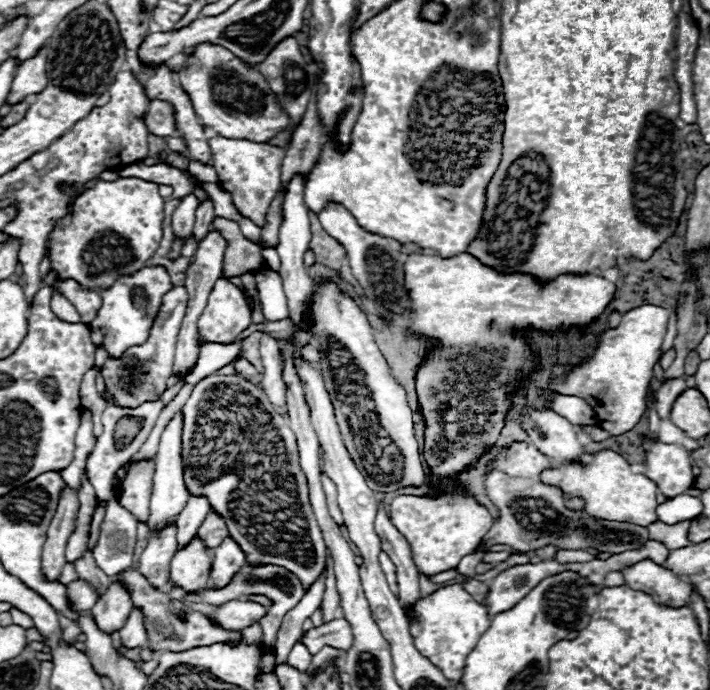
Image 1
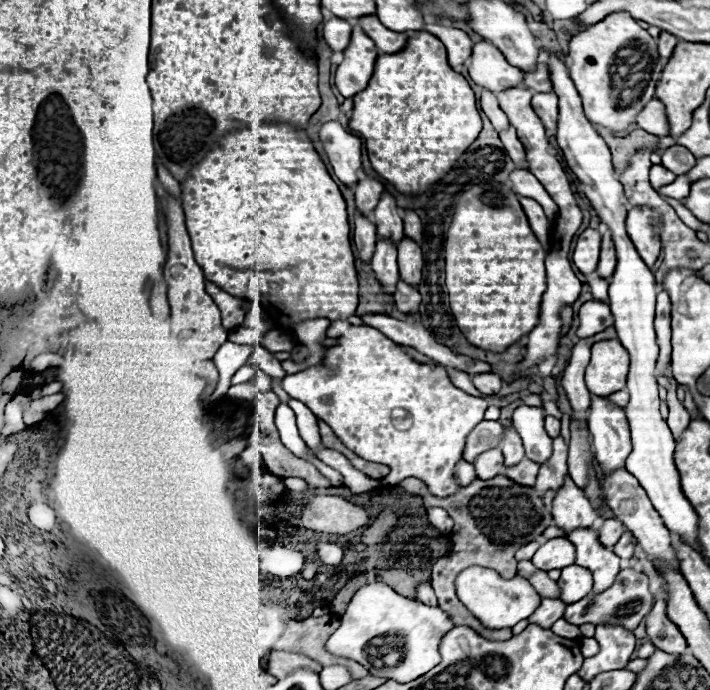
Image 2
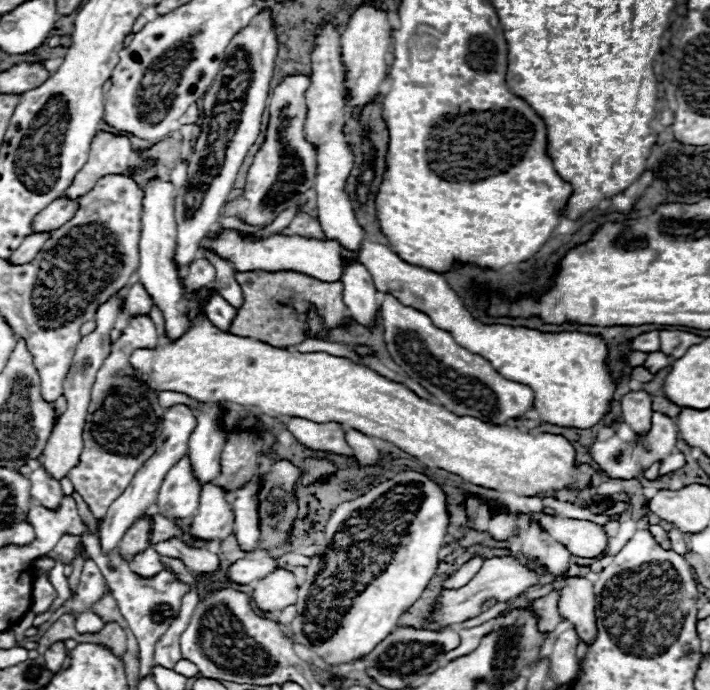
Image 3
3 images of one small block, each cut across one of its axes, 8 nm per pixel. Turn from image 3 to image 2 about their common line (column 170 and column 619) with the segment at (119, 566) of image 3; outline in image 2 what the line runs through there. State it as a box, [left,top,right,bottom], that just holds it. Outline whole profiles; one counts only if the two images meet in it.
[564,568,654,630]

